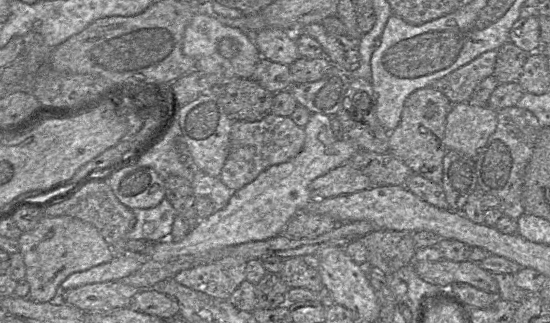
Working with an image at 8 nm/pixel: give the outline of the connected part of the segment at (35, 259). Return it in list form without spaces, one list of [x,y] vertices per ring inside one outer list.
[[[44,216],[34,229],[21,234],[18,243],[26,267],[25,279],[30,286],[28,296],[38,303],[57,299],[60,285],[69,275],[113,258],[112,250],[94,226],[70,216]]]

